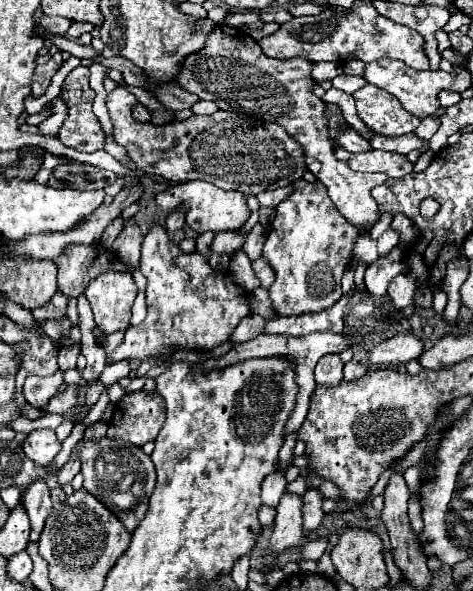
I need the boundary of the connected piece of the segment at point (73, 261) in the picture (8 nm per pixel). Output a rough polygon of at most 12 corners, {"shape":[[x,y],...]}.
{"shape":[[69,245],[55,259],[57,291],[79,297],[105,271],[133,271],[97,247]]}

